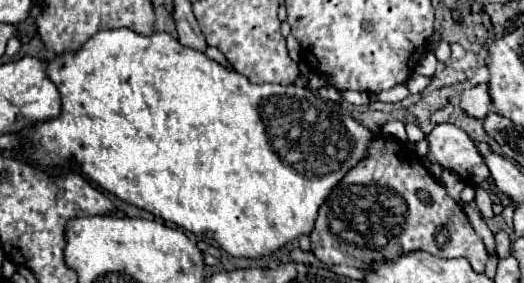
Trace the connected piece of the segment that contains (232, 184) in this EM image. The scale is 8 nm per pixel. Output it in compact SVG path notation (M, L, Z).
M108 29L100 31L94 37L90 37L78 53L62 53L48 61L48 77L58 87L62 95L62 111L56 119L36 123L30 129L20 131L24 139L28 139L26 149L18 149L16 153L30 163L38 163L40 169L52 169L56 173L66 171L68 167L74 167L74 163L82 165L82 175L86 175L90 181L100 185L102 189L114 193L118 199L128 201L140 209L150 211L156 217L162 217L164 221L176 223L178 227L184 227L186 231L192 231L196 235L204 235L218 241L218 245L230 253L232 257L246 257L246 259L262 259L270 253L276 253L282 245L294 241L300 235L308 235L314 227L316 215L320 205L330 195L332 187L340 183L340 179L354 169L362 159L368 155L368 147L374 139L374 133L358 123L356 119L336 111L332 105L324 99L320 99L314 91L308 87L298 85L256 85L250 83L246 75L226 69L224 65L208 59L204 53L188 49L178 43L178 39L170 37L168 33L154 33L150 37L138 35L130 29Z

